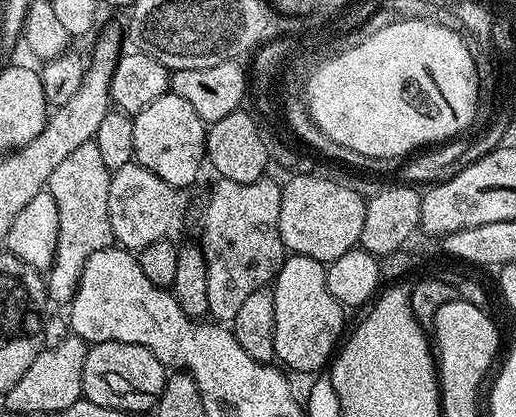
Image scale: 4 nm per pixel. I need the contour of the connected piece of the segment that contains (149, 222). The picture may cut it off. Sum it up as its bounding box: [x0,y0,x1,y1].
[108,162,178,252]

